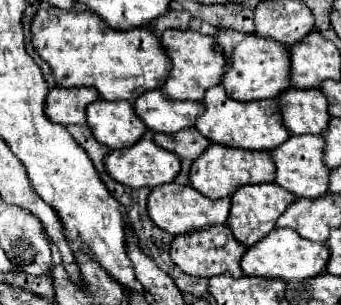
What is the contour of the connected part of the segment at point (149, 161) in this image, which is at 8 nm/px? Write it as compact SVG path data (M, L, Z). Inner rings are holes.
M148 131L134 147L110 151L106 157L106 169L108 173L122 185L128 187L158 187L164 183L174 181L174 177L180 173L180 159L174 157L174 153L166 153L166 149L154 145L152 141L152 131Z

